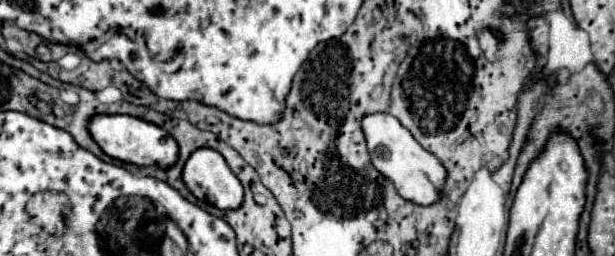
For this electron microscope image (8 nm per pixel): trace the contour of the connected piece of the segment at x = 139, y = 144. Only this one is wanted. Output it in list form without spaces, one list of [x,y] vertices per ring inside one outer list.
[[[94,115],[88,123],[88,129],[92,139],[100,145],[100,149],[112,159],[134,165],[158,163],[160,167],[170,167],[178,159],[178,145],[168,131],[132,115]]]

